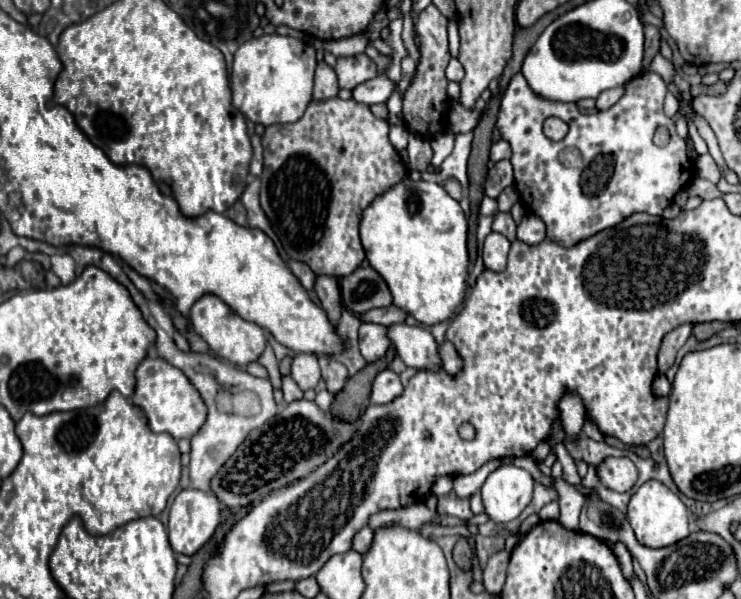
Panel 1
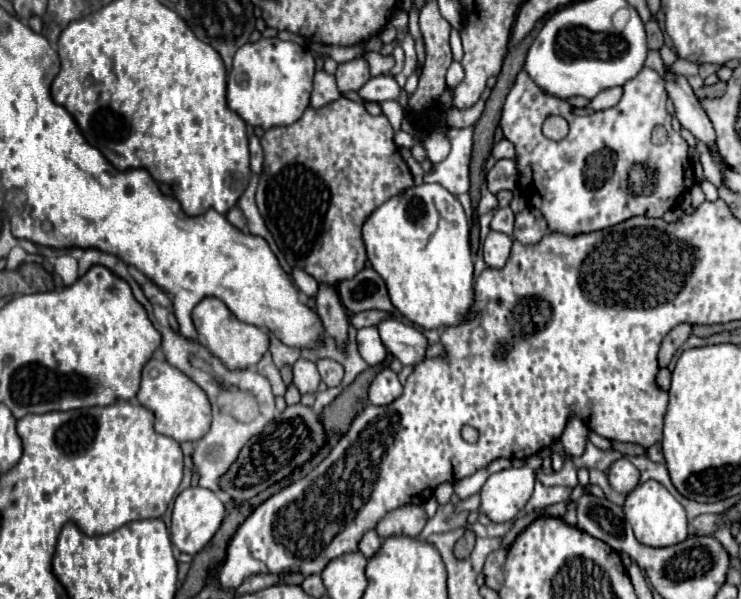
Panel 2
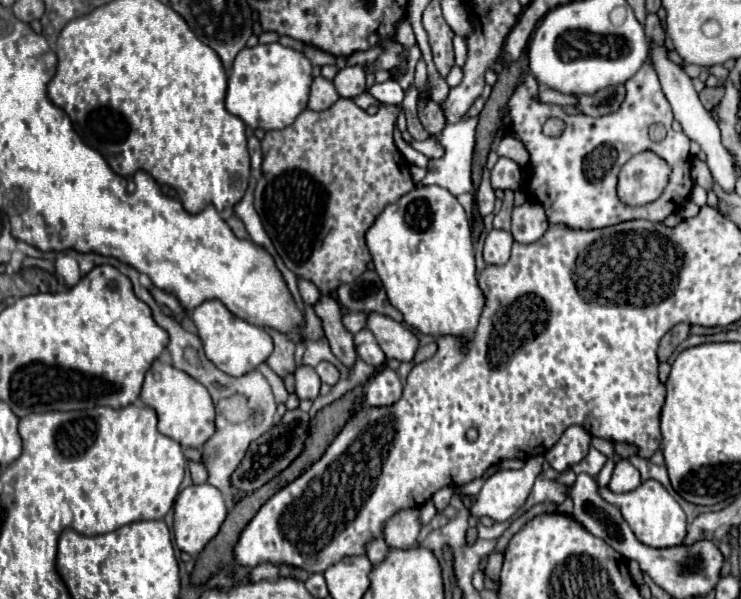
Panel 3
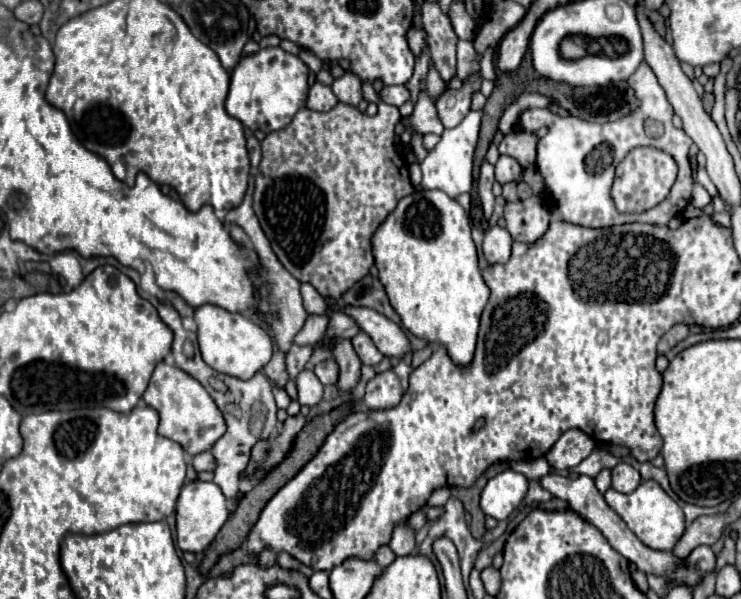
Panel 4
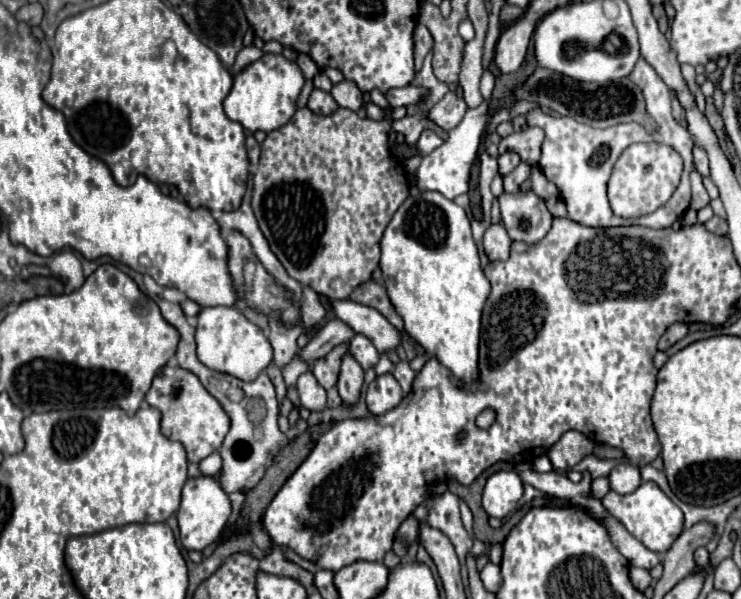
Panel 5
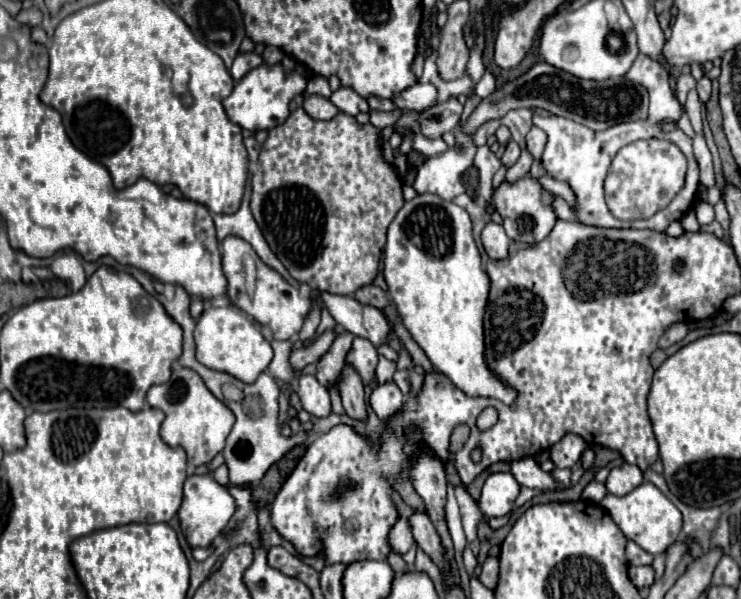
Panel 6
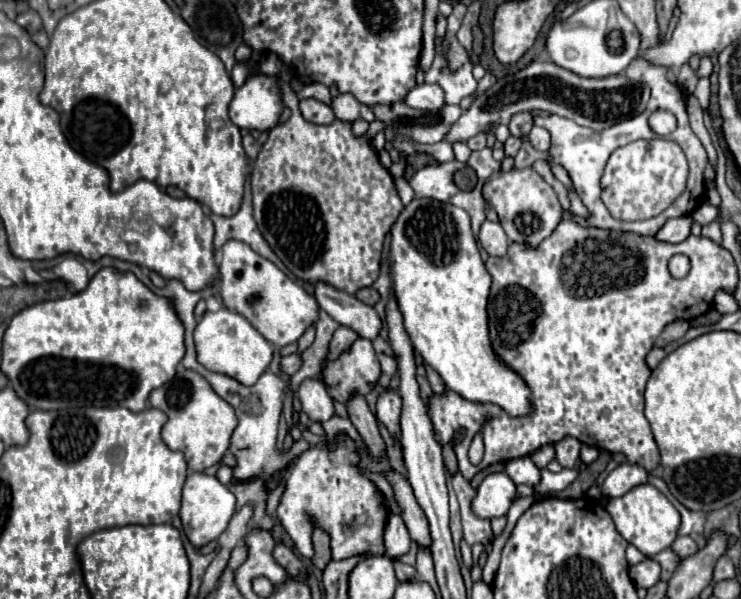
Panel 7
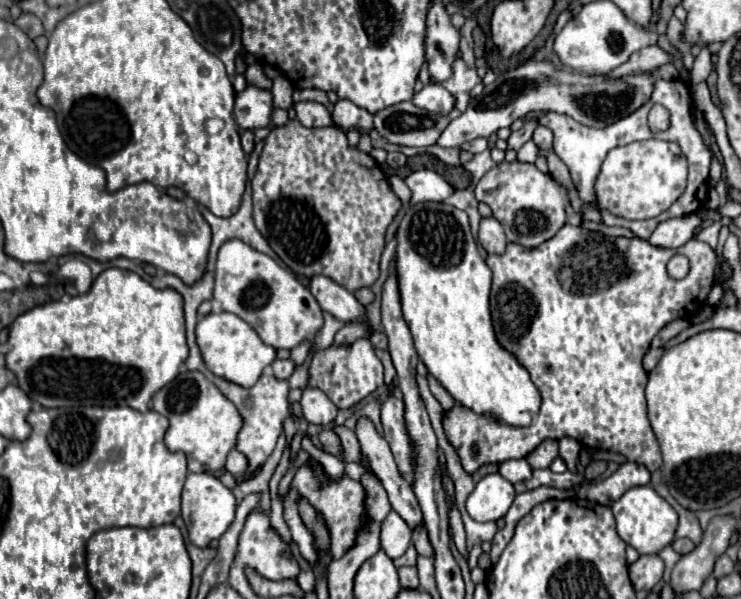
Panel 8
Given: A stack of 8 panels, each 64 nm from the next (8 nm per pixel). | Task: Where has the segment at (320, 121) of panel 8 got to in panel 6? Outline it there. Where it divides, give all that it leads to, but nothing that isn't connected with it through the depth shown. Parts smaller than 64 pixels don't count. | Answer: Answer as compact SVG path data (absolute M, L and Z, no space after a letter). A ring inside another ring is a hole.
M318 94L306 96L304 110L316 120L332 120L338 114L338 108L330 102L330 98L324 98L324 96L318 96Z

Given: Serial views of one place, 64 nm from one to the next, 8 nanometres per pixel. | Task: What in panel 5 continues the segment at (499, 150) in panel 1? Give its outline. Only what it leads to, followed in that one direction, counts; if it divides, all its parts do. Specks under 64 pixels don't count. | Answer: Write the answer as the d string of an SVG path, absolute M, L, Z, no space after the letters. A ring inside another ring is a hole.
M524 128L522 132L514 132L500 142L500 154L512 150L520 156L522 162L536 166L540 160L540 146L544 140L542 128Z

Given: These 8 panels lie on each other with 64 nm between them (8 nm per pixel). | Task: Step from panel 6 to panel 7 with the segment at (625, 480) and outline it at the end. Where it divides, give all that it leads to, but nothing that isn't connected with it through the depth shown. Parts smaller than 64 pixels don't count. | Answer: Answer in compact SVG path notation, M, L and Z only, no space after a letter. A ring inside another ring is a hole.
M620 464L604 480L602 494L604 494L604 498L624 496L628 490L632 490L640 484L646 484L646 482L648 482L648 472L642 466L638 466L638 464Z

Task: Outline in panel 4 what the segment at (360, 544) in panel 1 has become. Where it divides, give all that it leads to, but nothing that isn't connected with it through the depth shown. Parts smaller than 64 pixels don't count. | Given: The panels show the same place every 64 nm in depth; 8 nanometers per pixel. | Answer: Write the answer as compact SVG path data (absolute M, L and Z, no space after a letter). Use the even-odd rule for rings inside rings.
M384 544L384 546L380 546L378 550L376 550L376 556L374 556L374 562L378 562L382 568L386 568L388 564L392 564L394 562L394 552Z

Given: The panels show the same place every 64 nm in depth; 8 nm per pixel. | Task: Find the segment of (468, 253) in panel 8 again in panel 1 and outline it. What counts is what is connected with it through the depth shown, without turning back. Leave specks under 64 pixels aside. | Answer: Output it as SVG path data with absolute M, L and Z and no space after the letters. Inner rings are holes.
M402 180L364 208L360 240L366 258L386 280L394 304L432 326L454 316L466 298L468 220L460 204L436 182Z

